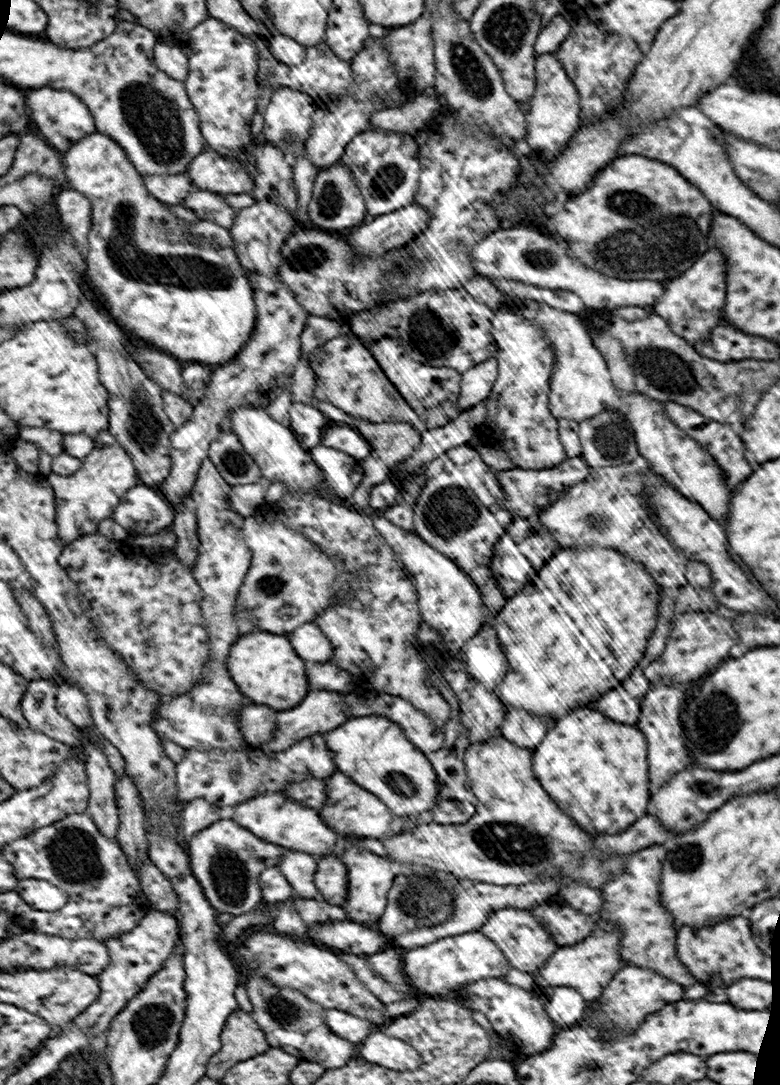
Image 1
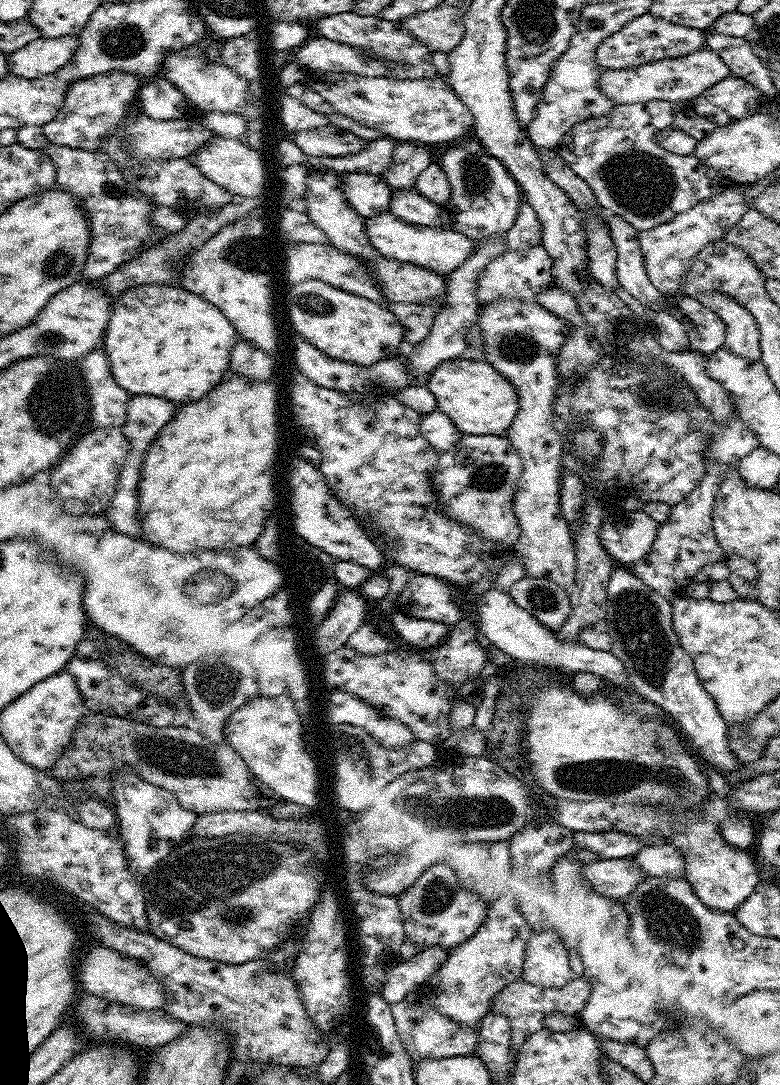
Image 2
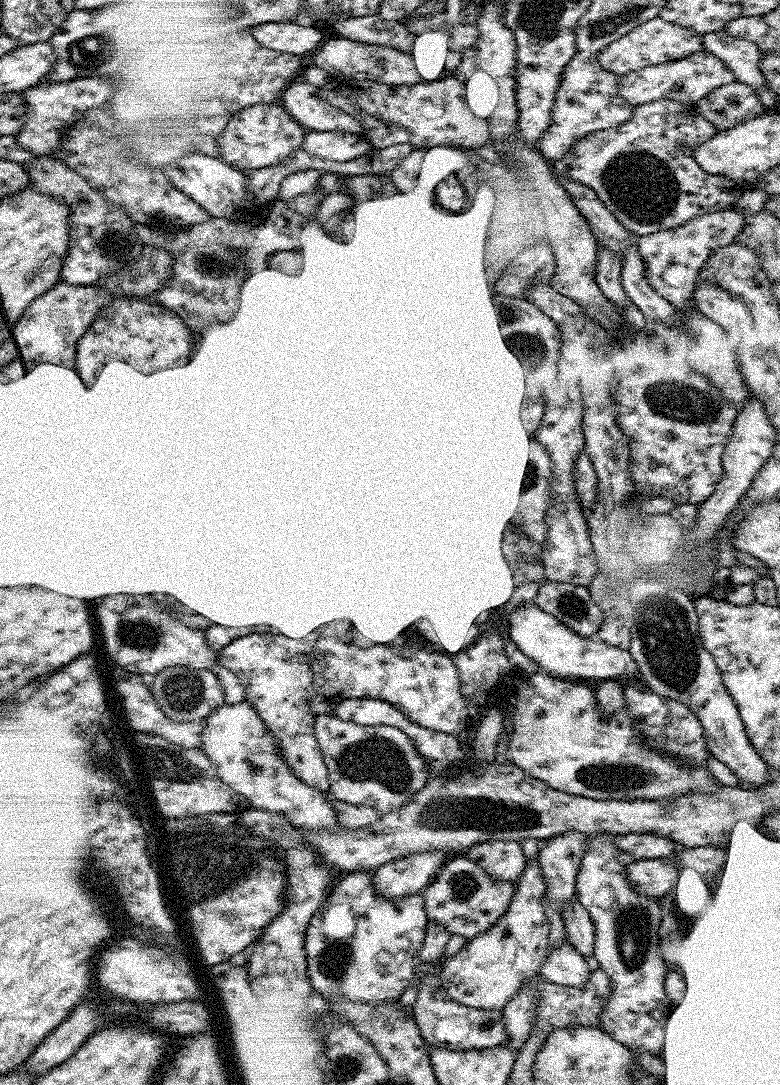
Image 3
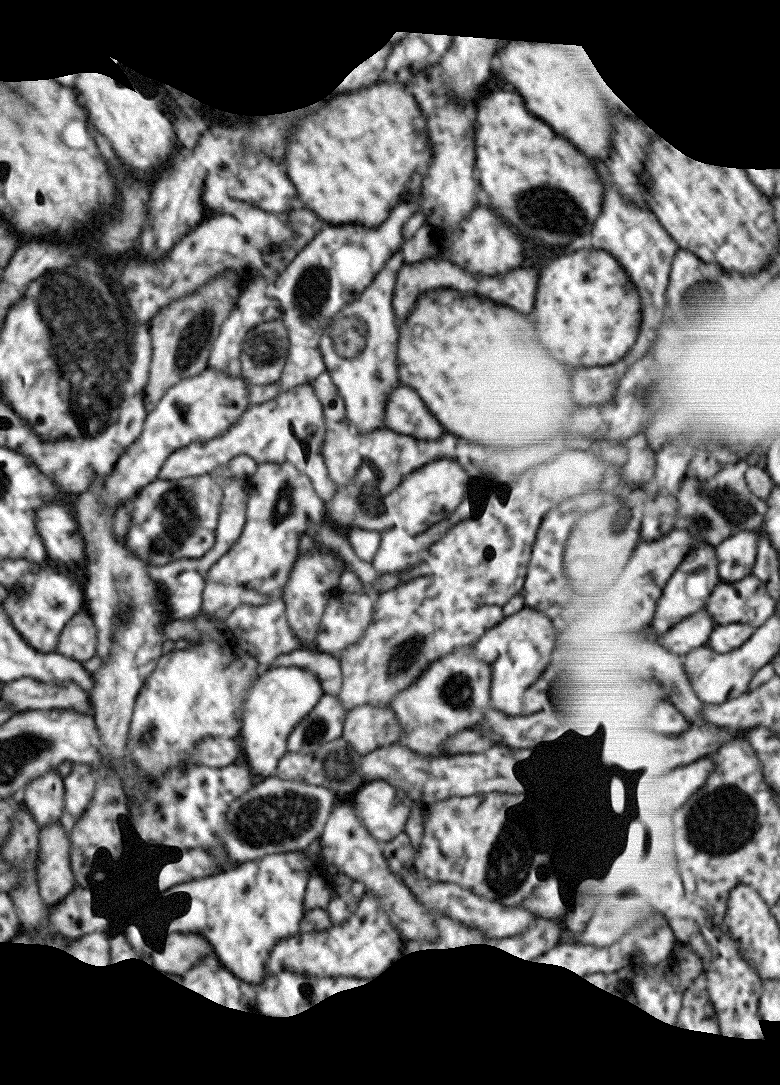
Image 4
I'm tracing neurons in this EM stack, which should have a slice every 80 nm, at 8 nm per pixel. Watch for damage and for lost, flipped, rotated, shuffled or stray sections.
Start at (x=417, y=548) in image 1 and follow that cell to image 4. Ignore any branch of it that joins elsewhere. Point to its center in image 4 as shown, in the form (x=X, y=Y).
(x=429, y=495)

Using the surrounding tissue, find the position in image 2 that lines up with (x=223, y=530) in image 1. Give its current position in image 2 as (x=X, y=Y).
(x=540, y=528)

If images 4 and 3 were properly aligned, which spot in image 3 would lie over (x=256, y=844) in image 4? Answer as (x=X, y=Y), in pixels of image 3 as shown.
(x=698, y=660)

